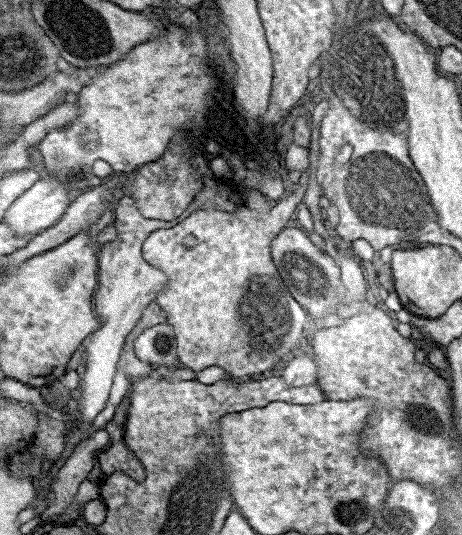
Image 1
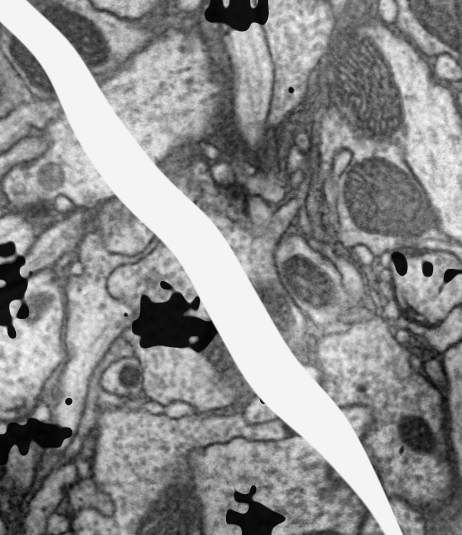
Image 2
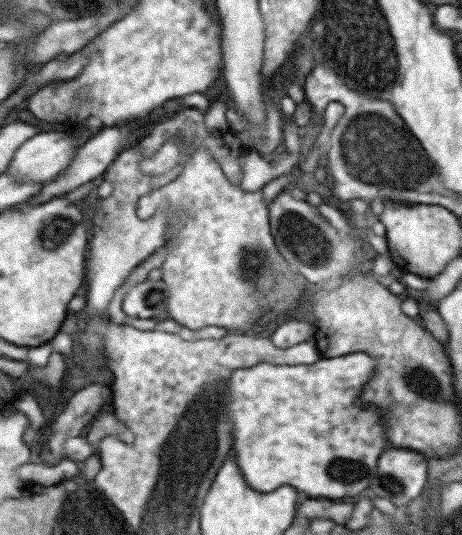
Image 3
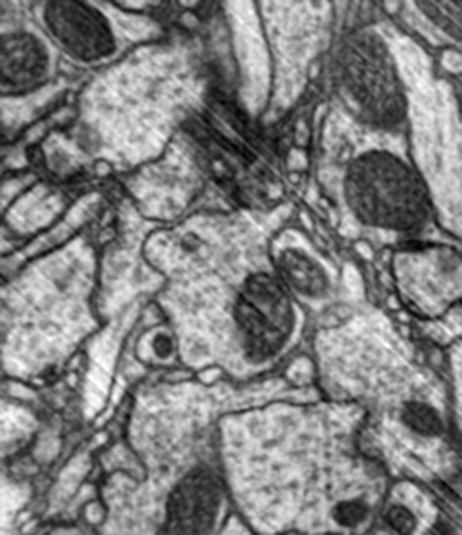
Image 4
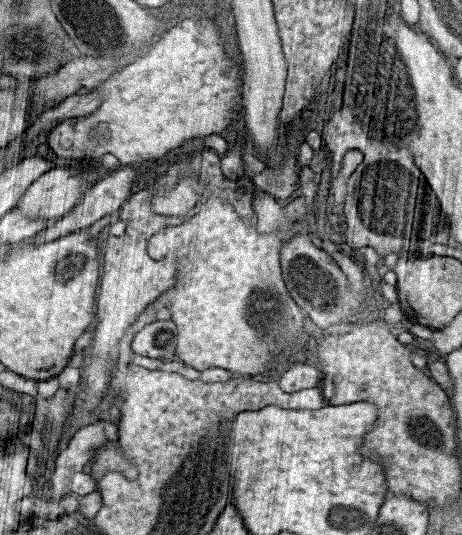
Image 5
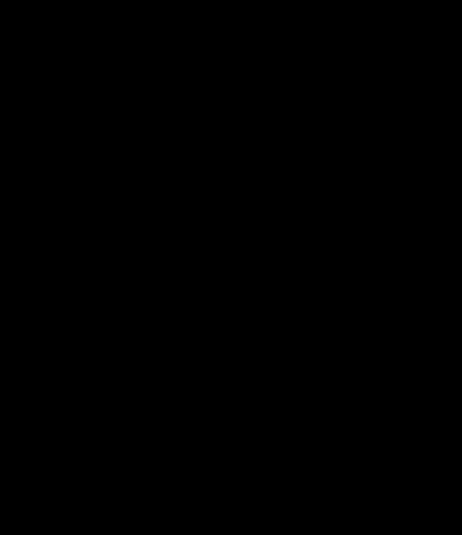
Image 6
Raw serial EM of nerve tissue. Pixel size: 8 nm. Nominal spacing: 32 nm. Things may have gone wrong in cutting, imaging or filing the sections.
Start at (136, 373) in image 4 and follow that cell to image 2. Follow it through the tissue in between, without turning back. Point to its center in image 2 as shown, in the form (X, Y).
(105, 400)

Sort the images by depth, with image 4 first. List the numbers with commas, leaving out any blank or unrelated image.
4, 1, 2, 5, 3

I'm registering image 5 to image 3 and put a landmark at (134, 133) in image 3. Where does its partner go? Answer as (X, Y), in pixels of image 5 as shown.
(150, 172)

